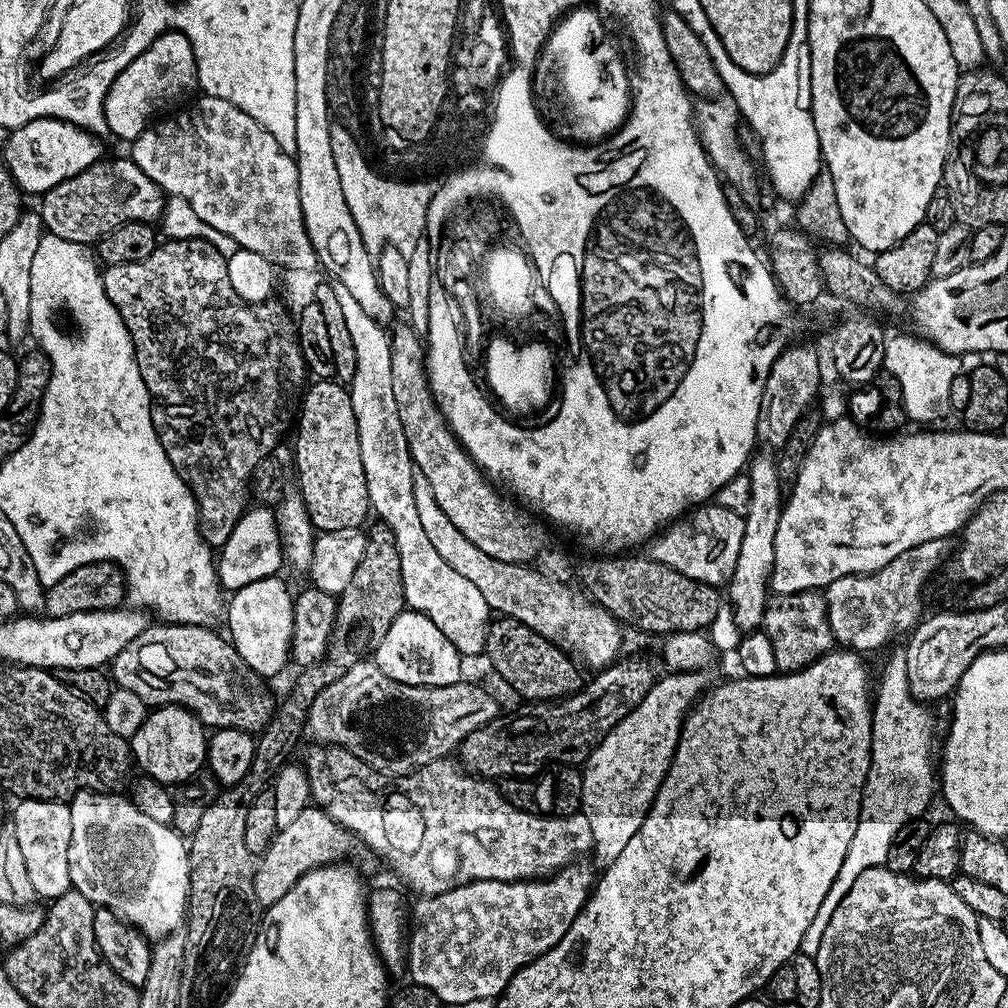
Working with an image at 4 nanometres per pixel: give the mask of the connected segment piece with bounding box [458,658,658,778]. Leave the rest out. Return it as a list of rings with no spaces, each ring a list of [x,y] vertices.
[[[617,659],[608,667],[597,671],[589,688],[588,685],[581,687],[579,692],[573,692],[559,702],[540,702],[535,706],[524,706],[528,708],[522,709],[517,716],[505,715],[466,734],[466,738],[458,745],[458,760],[464,771],[485,778],[536,778],[547,769],[544,768],[547,764],[556,764],[559,760],[564,764],[583,765],[588,755],[602,742],[602,738],[606,738],[606,734],[610,734],[610,730],[614,730],[614,726],[618,726],[618,722],[626,718],[626,714],[630,714],[640,705],[642,698],[646,698],[646,694],[658,679],[657,673],[652,673],[652,668],[646,661],[624,659]]]

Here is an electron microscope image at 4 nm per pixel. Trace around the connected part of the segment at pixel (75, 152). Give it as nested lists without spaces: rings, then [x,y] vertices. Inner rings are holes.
[[[50,116],[39,117],[26,122],[21,128],[11,129],[9,140],[2,145],[2,162],[21,193],[43,194],[97,163],[102,156],[99,142],[101,141],[91,132],[66,120]]]

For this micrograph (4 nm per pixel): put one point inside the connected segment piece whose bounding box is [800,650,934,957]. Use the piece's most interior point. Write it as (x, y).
(898, 787)

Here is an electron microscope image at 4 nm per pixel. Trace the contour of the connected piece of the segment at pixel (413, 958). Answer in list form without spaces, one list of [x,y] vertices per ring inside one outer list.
[[[573,862],[565,864],[563,868],[551,873],[547,878],[533,878],[531,880],[472,880],[469,884],[457,884],[438,894],[437,896],[425,896],[417,899],[416,905],[410,908],[410,939],[406,944],[406,972],[411,983],[426,986],[440,1000],[441,1005],[459,1006],[462,1002],[474,1002],[475,1000],[492,1000],[499,997],[504,987],[510,982],[510,978],[519,968],[525,968],[531,960],[548,952],[558,941],[564,937],[566,930],[574,922],[576,915],[582,910],[582,906],[588,901],[590,889],[594,884],[593,865]]]

